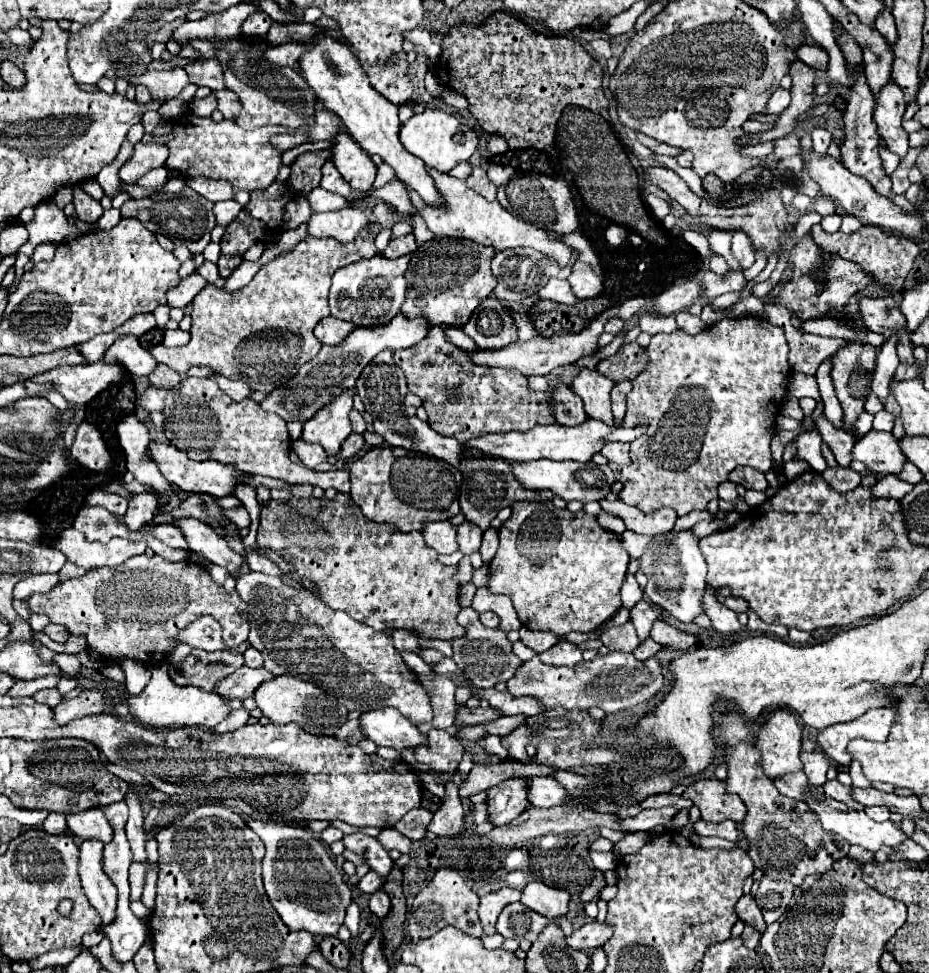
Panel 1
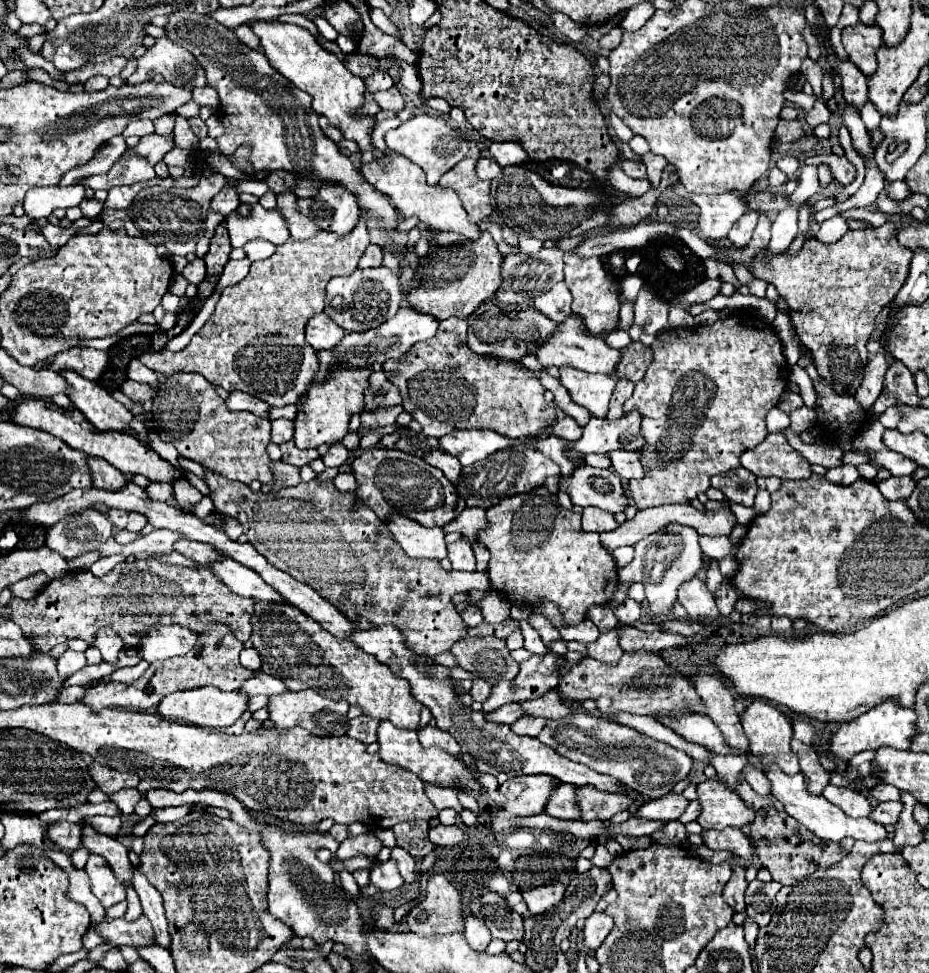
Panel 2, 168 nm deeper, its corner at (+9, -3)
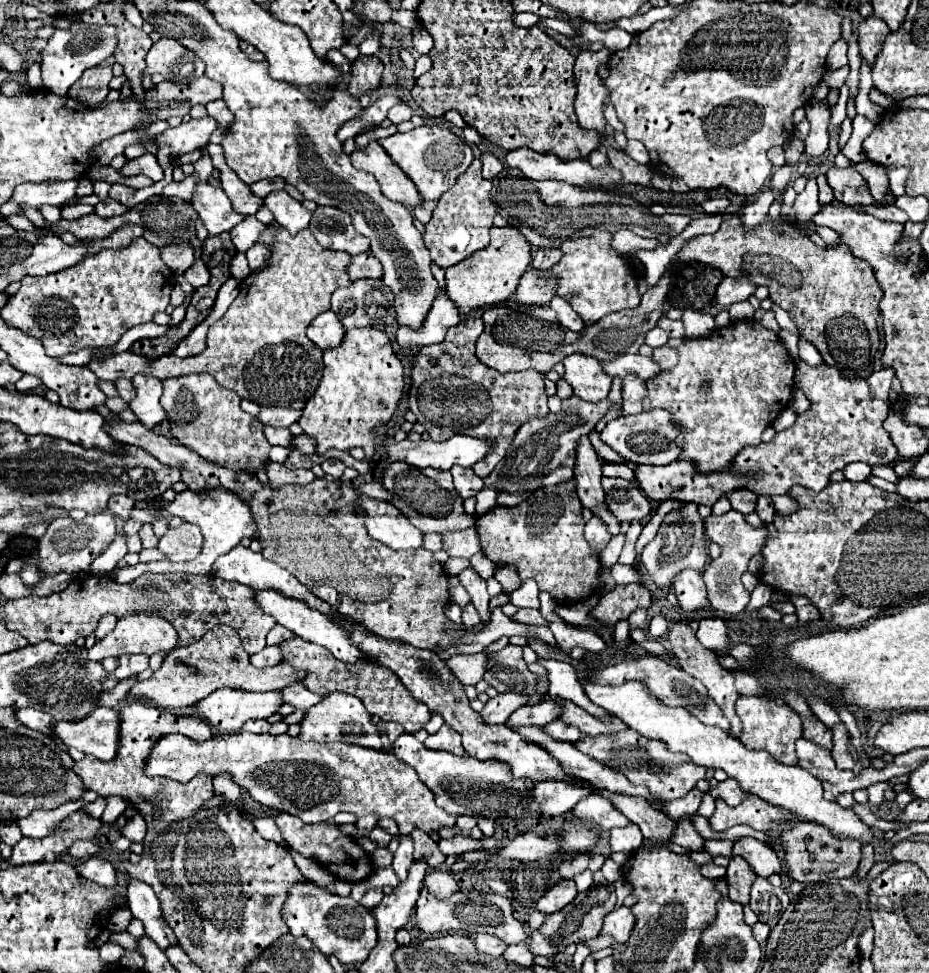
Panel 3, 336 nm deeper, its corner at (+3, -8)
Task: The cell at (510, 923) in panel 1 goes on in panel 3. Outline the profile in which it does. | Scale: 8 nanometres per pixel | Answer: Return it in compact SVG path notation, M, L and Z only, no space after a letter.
M426 886L420 890L420 898L416 904L416 926L426 934L484 932L484 934L498 936L506 944L520 944L528 938L524 924L514 918L512 902L506 896L498 896L498 894L466 896L462 892L456 892L454 896L450 896L450 900L438 900L438 898L430 896Z

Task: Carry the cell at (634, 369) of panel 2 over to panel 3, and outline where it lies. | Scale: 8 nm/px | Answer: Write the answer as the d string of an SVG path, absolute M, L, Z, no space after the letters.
M668 346L654 348L654 352L652 352L652 360L658 362L658 366L660 366L662 370L674 368L674 364L678 362L678 360L676 360L676 350L674 350L674 348L668 348Z

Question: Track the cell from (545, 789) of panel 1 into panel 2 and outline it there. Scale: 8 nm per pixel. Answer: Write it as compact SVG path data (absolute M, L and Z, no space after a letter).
M560 783L546 805L546 813L558 819L580 819L582 813L576 805L576 787Z

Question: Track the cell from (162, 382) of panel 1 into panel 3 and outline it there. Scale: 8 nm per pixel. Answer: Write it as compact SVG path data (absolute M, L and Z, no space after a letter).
M126 378L116 380L116 388L118 388L118 394L120 394L120 398L122 398L122 400L126 400L126 402L132 402L132 400L134 400L136 388L132 386L132 382L130 382L130 380L126 380Z

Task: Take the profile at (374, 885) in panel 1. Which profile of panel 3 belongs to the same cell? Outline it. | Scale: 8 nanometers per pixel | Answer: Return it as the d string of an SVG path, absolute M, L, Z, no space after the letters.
M402 836L400 846L398 846L396 854L394 854L394 862L392 862L392 870L396 872L400 882L406 880L412 862L414 862L414 858L412 858L412 840L410 840L410 836Z

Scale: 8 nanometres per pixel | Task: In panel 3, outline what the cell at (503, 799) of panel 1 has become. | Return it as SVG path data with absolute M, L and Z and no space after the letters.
M544 780L536 782L530 788L530 798L540 804L540 812L544 816L562 816L574 808L574 804L582 798L588 796L590 790L572 786L560 780Z

